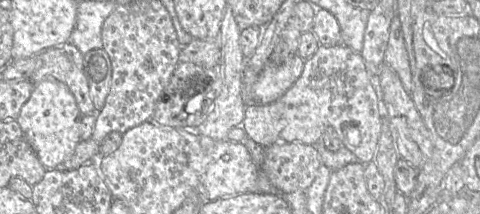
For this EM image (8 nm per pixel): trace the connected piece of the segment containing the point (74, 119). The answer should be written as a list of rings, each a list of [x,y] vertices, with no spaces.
[[[44,79],[34,84],[31,95],[16,120],[40,162],[48,170],[60,168],[81,141],[82,116],[74,95],[64,83]]]

